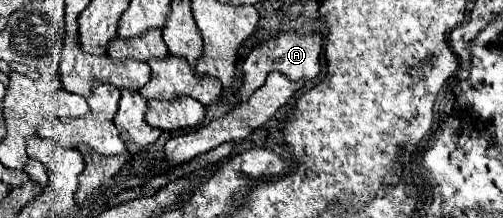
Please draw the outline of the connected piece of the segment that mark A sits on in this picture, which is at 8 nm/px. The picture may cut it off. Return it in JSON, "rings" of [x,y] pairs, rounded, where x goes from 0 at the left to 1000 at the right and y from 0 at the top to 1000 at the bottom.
{"rings":[[[575,142],[575,151],[559,151],[555,170],[543,170],[535,188],[527,188],[523,206],[507,216],[487,289],[483,289],[483,317],[479,317],[479,399],[475,399],[475,436],[479,454],[491,454],[503,436],[507,408],[515,408],[531,344],[551,326],[583,372],[618,372],[634,344],[638,326],[638,289],[634,289],[634,252],[638,252],[638,206],[642,206],[642,179],[634,151],[618,151],[618,161],[594,161],[586,142]]]}

